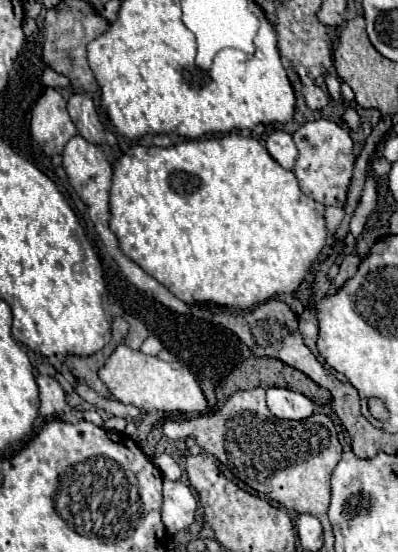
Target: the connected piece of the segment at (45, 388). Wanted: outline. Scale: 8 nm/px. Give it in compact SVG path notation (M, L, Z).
M39 375L37 377L37 385L39 385L39 397L41 397L41 407L39 413L43 417L51 417L51 415L59 415L67 401L65 401L65 391L59 385L57 379L49 377L49 375Z

